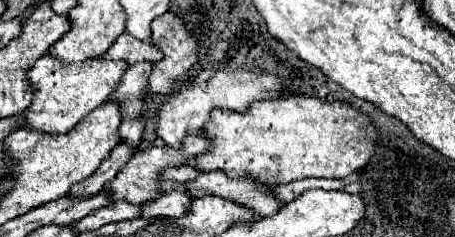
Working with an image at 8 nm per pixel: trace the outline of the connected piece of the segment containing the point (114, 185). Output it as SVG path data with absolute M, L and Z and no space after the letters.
M187 136L181 144L181 148L167 148L167 146L149 146L145 150L137 150L131 160L117 172L117 176L105 184L103 192L109 194L111 202L113 200L127 200L129 204L143 204L151 198L157 198L159 196L159 190L157 186L161 184L159 180L159 172L165 168L165 166L181 166L185 160L205 152L209 148L209 140L203 138L203 136Z

